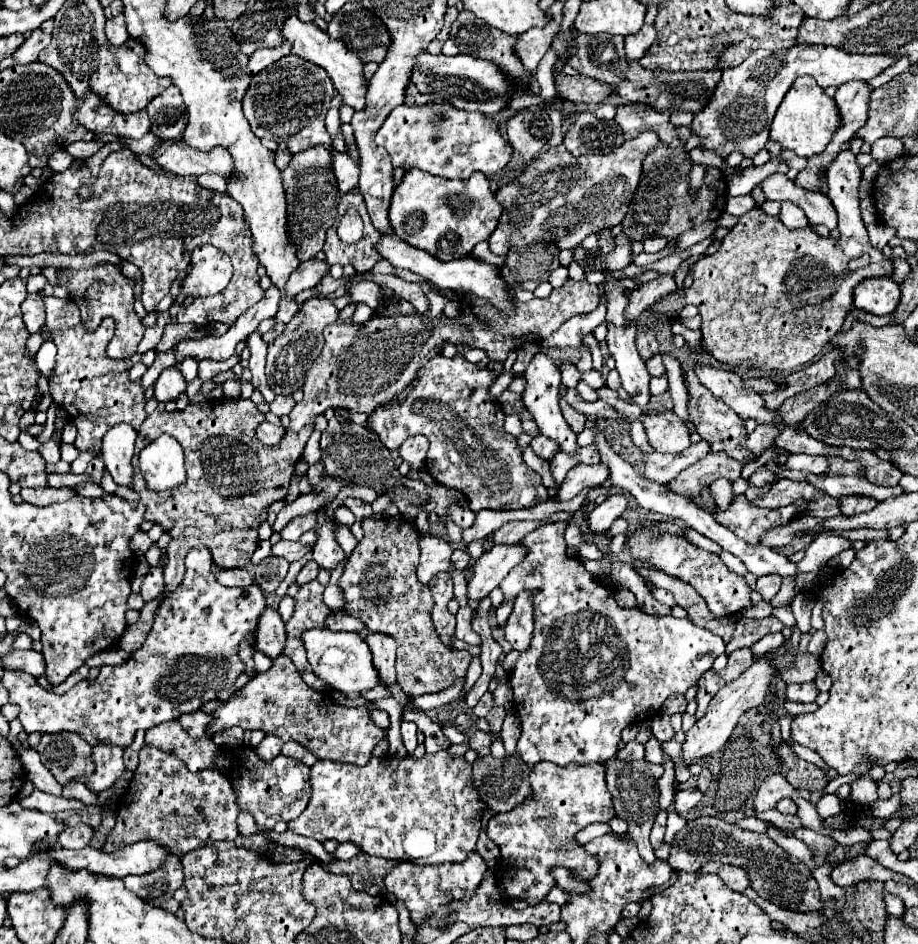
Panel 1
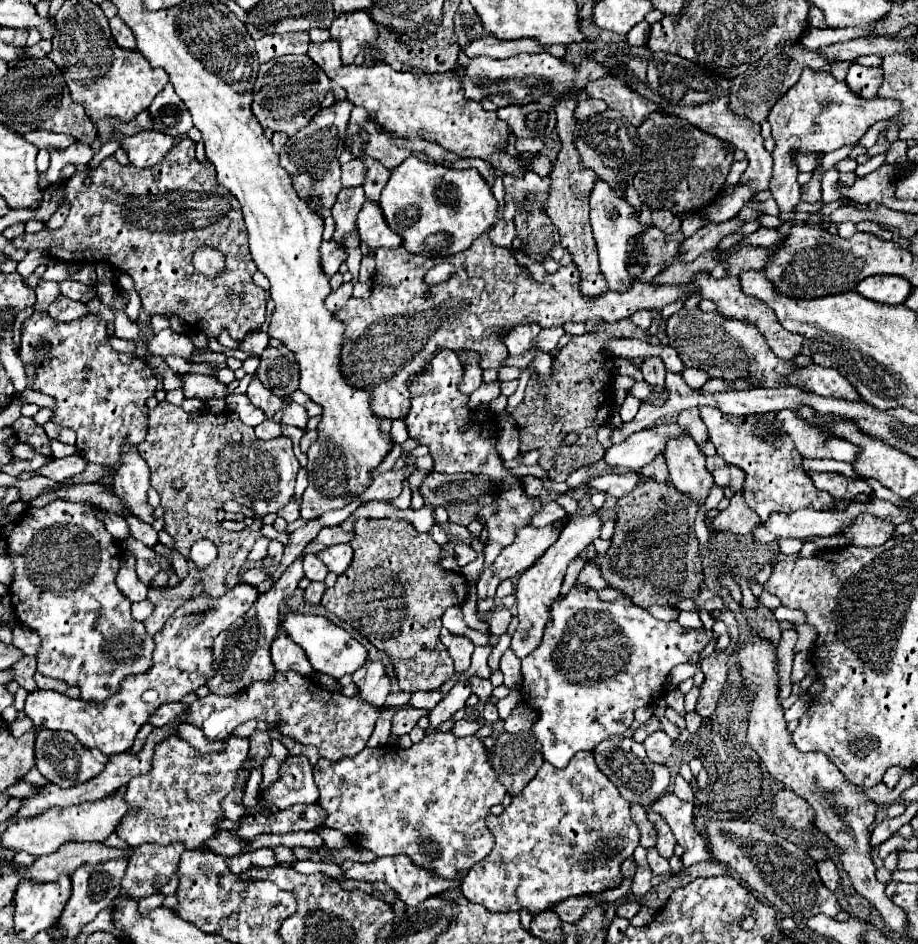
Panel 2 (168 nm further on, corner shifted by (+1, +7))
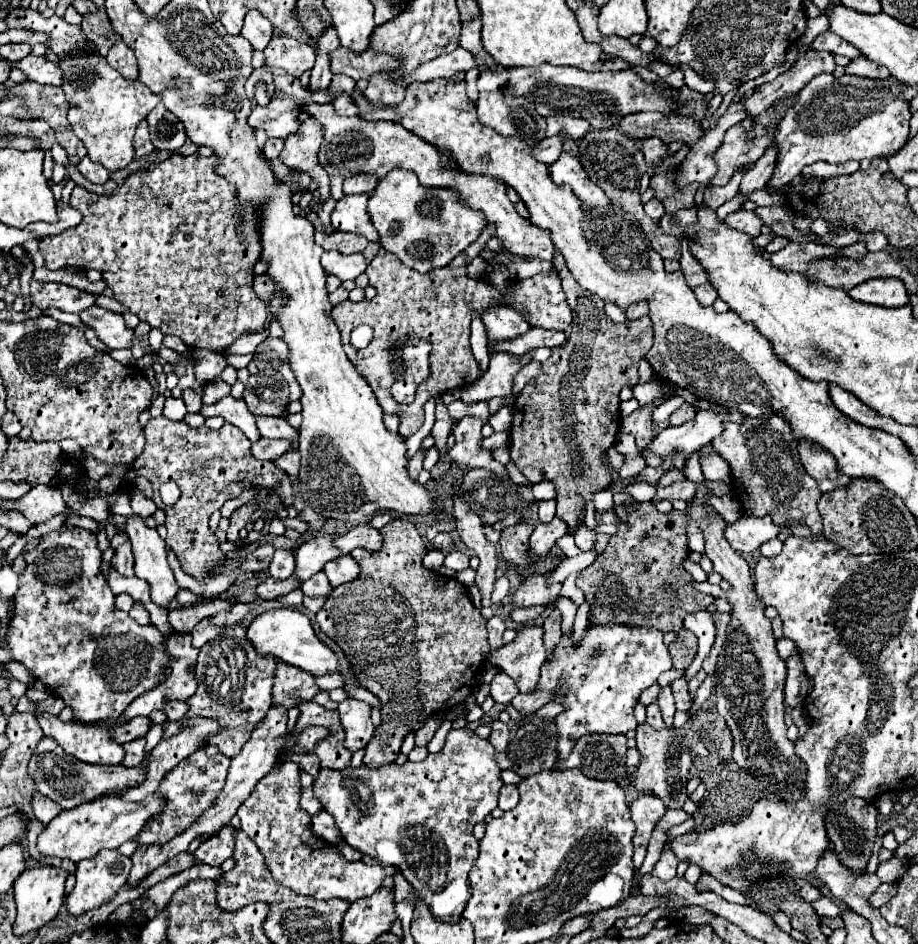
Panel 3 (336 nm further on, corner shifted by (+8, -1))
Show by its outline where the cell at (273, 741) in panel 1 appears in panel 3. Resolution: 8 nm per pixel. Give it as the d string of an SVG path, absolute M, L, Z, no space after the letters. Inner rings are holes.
M293 762L273 766L273 770L259 780L251 796L239 806L237 816L241 820L241 830L257 844L273 878L279 884L291 888L295 894L311 896L317 900L339 898L347 902L371 896L381 886L383 878L393 876L397 868L381 864L367 866L363 862L349 862L343 858L337 846L315 836L309 828L311 816L299 806L301 798L299 772L301 772L299 766Z

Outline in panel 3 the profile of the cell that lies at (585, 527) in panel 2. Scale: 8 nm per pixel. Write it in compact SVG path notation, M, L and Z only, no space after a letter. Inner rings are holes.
M525 626L517 634L515 642L489 654L489 662L499 666L505 674L509 674L515 680L519 692L523 694L535 692L543 660L545 644L543 628L539 626Z

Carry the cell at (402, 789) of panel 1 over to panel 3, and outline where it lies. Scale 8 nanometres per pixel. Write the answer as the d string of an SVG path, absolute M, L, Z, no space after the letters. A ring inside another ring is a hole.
M461 728L447 734L445 748L429 754L423 762L407 762L405 766L383 766L381 770L347 768L347 770L321 770L315 778L313 792L323 808L335 818L347 844L369 854L379 864L397 866L407 882L417 892L439 922L455 924L461 920L463 910L471 898L469 870L479 854L479 842L473 838L473 826L485 820L495 808L501 792L501 768L495 760L495 748L489 740L479 738L473 730Z

